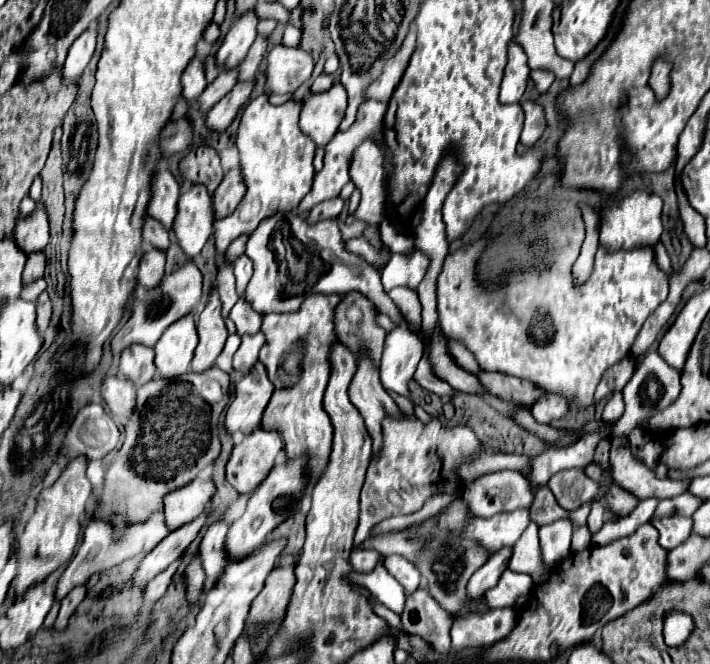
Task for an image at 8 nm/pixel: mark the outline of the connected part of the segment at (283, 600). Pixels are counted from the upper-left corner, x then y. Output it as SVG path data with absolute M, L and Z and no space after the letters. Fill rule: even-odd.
M283 555L279 559L275 571L267 577L263 591L255 597L247 621L271 621L271 617L285 617L285 609L295 585L295 565L295 555Z

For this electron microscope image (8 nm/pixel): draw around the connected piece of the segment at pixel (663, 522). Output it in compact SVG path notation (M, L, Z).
M671 513L669 517L653 517L651 525L659 531L659 541L657 543L665 551L671 551L691 535L693 519L691 517L683 517L679 513Z

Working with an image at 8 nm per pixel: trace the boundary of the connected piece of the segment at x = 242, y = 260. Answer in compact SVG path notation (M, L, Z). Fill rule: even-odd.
M241 255L235 263L233 263L233 271L235 271L235 283L237 283L237 293L239 297L243 295L243 289L247 287L247 281L251 279L251 273L253 273L253 263L247 255Z

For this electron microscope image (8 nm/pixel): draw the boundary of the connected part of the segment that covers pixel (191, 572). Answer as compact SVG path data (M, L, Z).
M195 557L187 569L187 583L189 583L189 591L187 591L187 597L191 601L197 601L201 595L203 595L203 583L205 583L205 577L203 577L202 561L199 561L199 557Z

